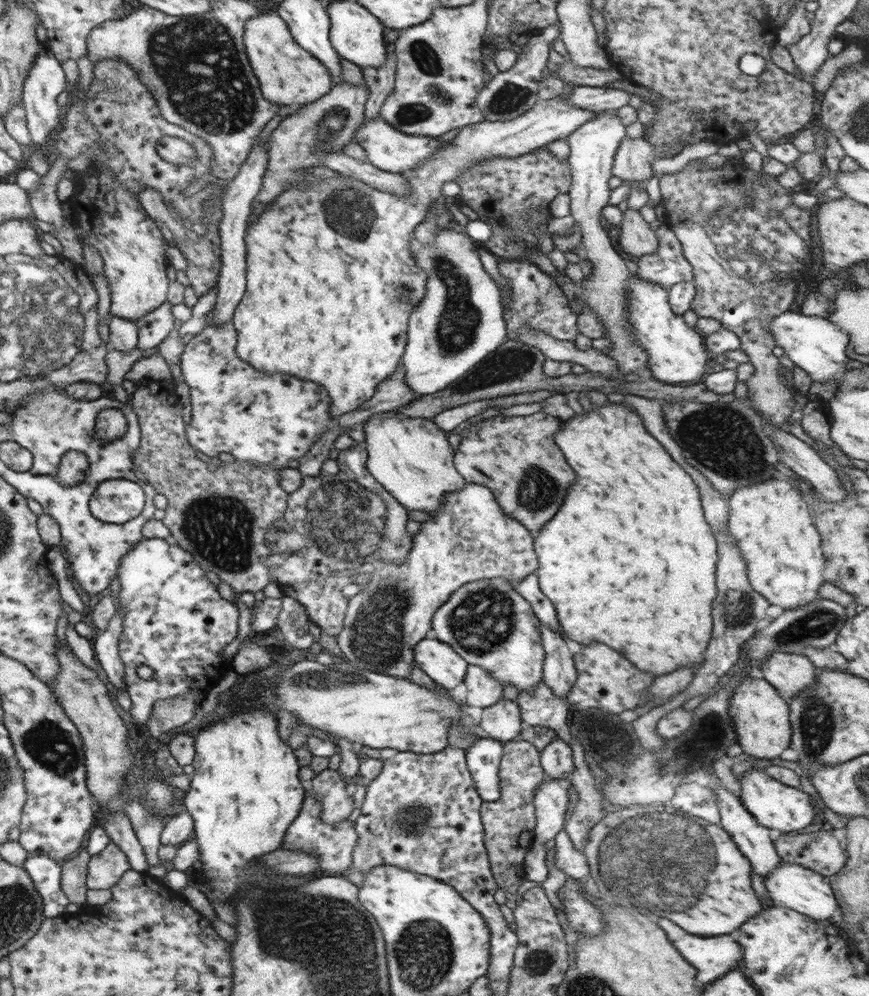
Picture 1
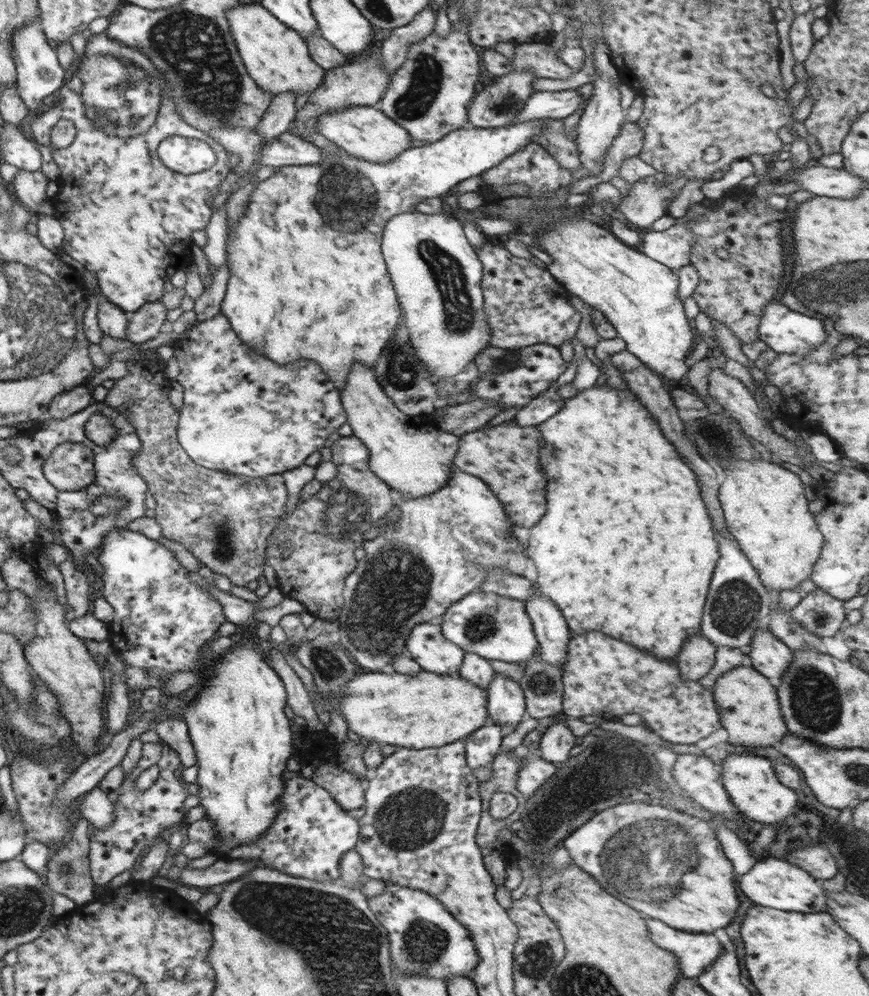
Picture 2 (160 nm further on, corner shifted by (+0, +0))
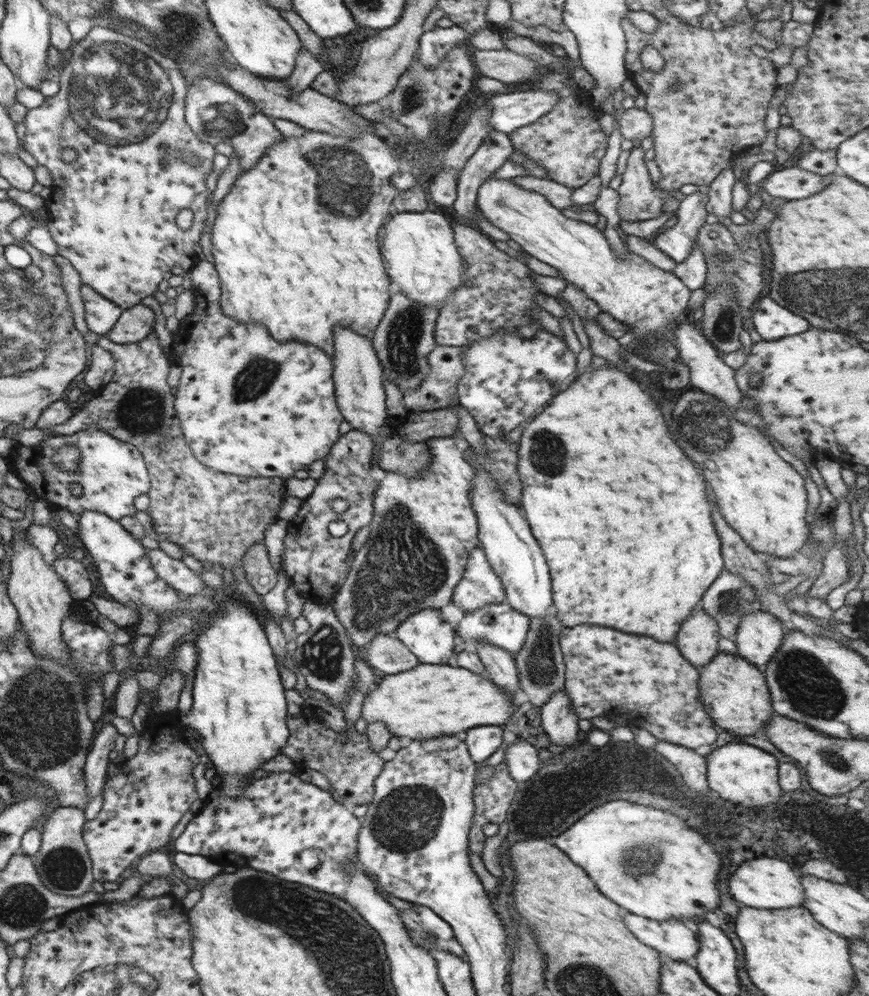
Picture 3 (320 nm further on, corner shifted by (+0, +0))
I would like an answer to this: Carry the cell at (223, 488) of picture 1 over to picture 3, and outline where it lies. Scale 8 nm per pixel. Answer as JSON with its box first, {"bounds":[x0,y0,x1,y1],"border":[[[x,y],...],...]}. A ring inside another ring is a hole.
{"bounds":[47,329,287,570],"border":[[[154,329],[150,335],[135,343],[116,344],[109,338],[101,337],[96,344],[104,350],[109,350],[114,357],[115,374],[112,380],[95,391],[94,398],[88,402],[88,405],[81,406],[80,410],[66,422],[47,429],[52,430],[54,436],[70,436],[97,424],[100,430],[107,432],[110,436],[133,444],[141,452],[150,477],[151,487],[147,492],[150,497],[150,506],[146,511],[154,521],[154,537],[176,544],[186,554],[194,556],[207,567],[243,570],[244,556],[248,554],[254,543],[260,544],[260,550],[262,550],[266,530],[269,525],[278,520],[279,506],[287,495],[286,480],[278,477],[246,478],[229,475],[202,464],[196,458],[182,432],[172,387],[166,383],[172,362],[161,350],[160,340],[156,337]]]}

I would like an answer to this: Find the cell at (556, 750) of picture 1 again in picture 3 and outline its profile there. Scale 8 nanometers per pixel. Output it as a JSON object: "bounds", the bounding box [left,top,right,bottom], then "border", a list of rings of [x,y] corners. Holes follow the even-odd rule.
{"bounds":[541,691,578,746],"border":[[[556,691],[541,706],[541,725],[553,746],[568,746],[578,738],[578,715],[566,691]]]}

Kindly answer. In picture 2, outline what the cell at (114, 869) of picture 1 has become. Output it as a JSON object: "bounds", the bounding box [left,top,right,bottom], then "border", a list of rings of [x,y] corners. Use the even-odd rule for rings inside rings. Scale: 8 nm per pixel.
{"bounds":[89,742,188,885],"border":[[[145,742],[142,744],[141,757],[138,764],[125,776],[119,789],[116,793],[119,794],[114,801],[113,817],[114,820],[105,829],[93,829],[89,832],[89,841],[91,846],[89,848],[89,867],[91,870],[92,880],[96,885],[103,885],[109,883],[114,876],[126,872],[126,870],[133,870],[133,863],[141,856],[141,852],[145,848],[152,846],[160,837],[165,836],[166,831],[172,828],[174,824],[181,822],[184,812],[184,802],[188,798],[188,789],[181,784],[179,771],[182,769],[180,757],[176,750],[168,744],[159,744]],[[150,766],[158,766],[159,778],[146,791],[137,791],[134,788],[134,781]]]}

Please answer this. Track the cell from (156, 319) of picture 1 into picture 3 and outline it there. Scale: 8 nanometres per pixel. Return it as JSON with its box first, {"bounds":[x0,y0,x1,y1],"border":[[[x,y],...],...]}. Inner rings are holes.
{"bounds":[108,303,154,344],"border":[[[140,303],[123,309],[108,338],[116,344],[135,343],[150,335],[154,324],[153,311]]]}

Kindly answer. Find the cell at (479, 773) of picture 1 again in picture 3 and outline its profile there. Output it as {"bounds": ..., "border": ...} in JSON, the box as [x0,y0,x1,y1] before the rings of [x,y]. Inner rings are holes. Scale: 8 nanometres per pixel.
{"bounds":[464,725,505,764],"border":[[[480,725],[466,731],[464,742],[475,763],[481,764],[505,745],[502,741],[502,732],[499,725]]]}

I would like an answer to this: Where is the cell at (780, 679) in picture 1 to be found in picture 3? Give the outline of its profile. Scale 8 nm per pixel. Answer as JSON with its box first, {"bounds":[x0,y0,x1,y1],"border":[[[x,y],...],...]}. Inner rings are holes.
{"bounds":[735,608,785,670],"border":[[[762,608],[745,614],[735,634],[737,655],[764,670],[778,652],[785,632],[782,621]]]}

